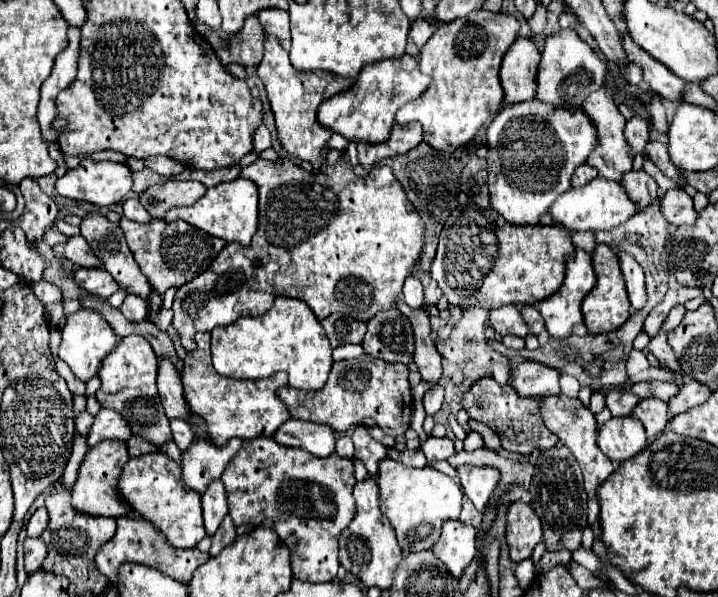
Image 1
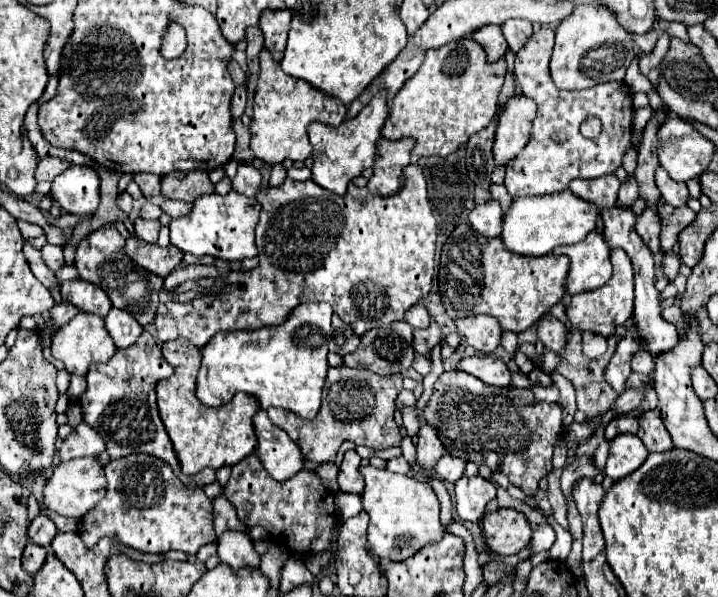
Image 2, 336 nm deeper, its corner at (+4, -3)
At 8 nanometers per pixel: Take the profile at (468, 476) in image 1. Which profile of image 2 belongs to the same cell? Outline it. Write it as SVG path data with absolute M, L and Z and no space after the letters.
M481 475L461 477L455 483L455 501L461 521L479 523L489 501L495 499L495 485Z

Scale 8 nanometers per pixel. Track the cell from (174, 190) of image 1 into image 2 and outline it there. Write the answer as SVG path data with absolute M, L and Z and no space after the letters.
M189 171L189 173L169 173L161 179L161 195L165 199L193 203L199 195L213 193L215 185L209 181L207 173Z

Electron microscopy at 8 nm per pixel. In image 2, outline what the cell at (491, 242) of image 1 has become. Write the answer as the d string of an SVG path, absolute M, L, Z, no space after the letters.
M469 223L453 229L441 251L439 293L451 319L477 313L493 315L503 331L525 331L537 323L563 297L563 283L569 271L565 255L517 257L501 245L501 237L481 237Z

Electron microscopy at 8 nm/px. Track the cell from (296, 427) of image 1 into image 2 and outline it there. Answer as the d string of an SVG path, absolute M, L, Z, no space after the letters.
M265 411L257 413L253 425L259 441L255 453L259 455L263 467L271 473L271 477L285 481L297 475L305 465L305 457L301 457L301 449L293 445L291 437L287 437L283 429L277 429L277 425L269 421Z

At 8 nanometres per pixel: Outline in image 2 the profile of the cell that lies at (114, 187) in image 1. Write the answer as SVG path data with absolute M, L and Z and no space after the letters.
M73 165L55 177L51 197L73 215L93 215L99 207L99 175L93 167Z

